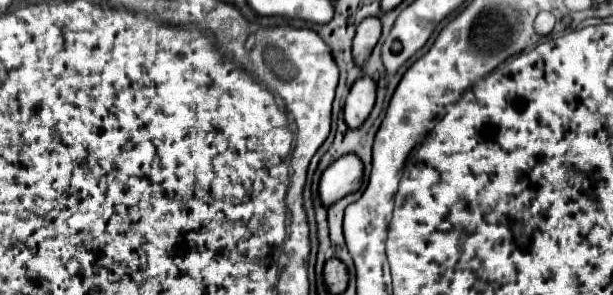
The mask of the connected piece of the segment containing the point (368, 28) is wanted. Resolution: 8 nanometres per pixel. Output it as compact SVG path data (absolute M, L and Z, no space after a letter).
M376 16L360 22L356 36L354 36L354 44L352 44L352 58L358 68L362 68L364 62L370 58L372 48L376 46L376 42L380 38L380 30L382 30L380 18L376 18Z

